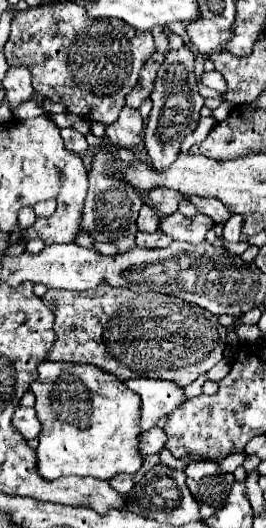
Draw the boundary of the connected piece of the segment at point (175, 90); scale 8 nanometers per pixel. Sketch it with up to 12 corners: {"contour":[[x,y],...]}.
{"contour":[[188,47],[166,53],[144,145],[164,167],[196,129],[204,99]]}

